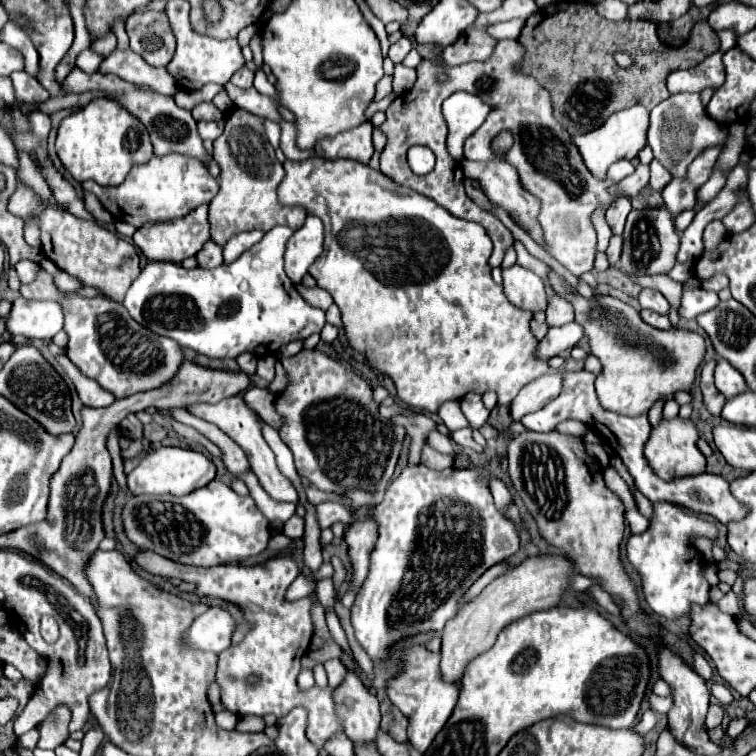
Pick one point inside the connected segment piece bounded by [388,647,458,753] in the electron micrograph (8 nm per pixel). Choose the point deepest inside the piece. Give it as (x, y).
(420, 694)

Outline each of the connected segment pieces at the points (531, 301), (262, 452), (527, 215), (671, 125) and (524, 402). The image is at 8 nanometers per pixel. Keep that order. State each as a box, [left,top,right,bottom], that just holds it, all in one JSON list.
[[502,263,546,311],[186,395,298,503],[462,155,540,245],[648,93,728,177],[510,373,562,421]]

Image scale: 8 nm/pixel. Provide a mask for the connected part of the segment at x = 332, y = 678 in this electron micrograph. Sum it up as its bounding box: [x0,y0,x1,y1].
[324,659,346,687]

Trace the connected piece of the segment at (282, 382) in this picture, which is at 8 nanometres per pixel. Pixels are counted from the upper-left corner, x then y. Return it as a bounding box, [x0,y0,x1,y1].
[270,361,286,393]

